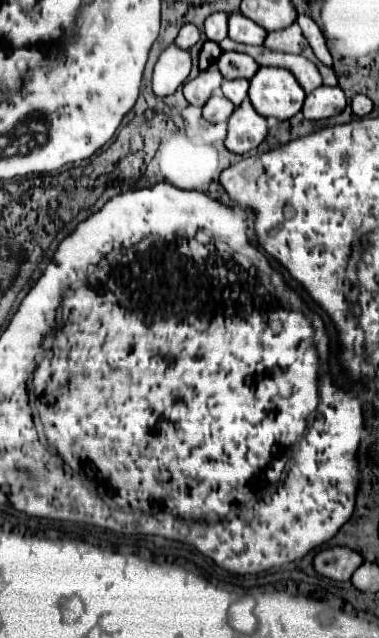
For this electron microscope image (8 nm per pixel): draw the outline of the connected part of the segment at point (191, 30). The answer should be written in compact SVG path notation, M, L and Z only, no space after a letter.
M183 25L175 39L175 45L181 49L191 49L197 41L199 41L199 29L195 25Z

